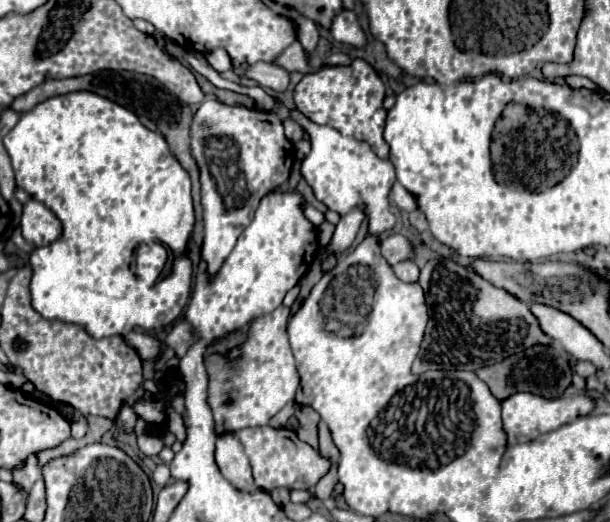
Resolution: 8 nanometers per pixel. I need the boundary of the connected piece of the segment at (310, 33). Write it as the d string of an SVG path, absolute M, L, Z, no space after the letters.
M298 17L294 23L296 23L296 31L298 31L298 41L302 43L306 55L310 55L316 49L318 39L320 39L316 23L310 21L308 17Z

